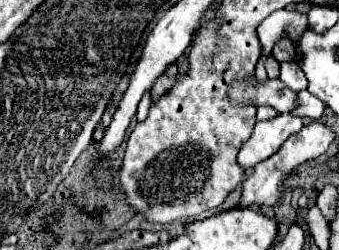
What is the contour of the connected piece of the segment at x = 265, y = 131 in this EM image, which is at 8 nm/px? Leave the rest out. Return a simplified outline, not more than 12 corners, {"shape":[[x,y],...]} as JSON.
{"shape":[[280,113],[256,123],[238,153],[248,173],[298,133],[302,119]]}

